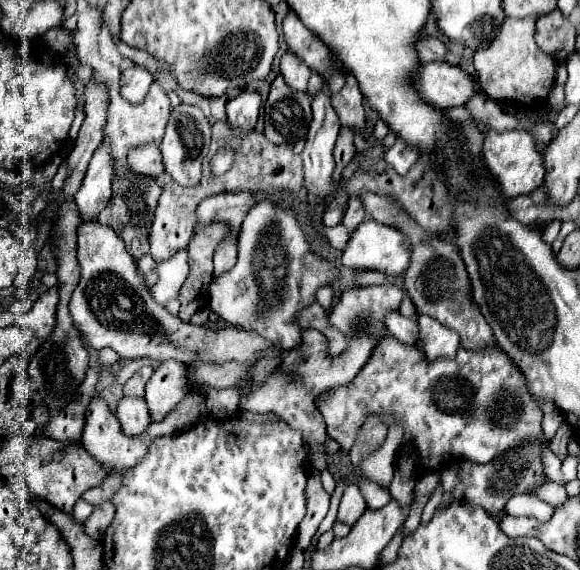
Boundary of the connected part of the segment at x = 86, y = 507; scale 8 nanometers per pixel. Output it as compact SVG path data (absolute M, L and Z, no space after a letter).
M81 499L81 505L75 505L75 511L73 511L73 517L75 517L75 519L77 519L79 523L85 523L85 521L87 521L87 517L91 515L91 511L93 511L93 505Z

